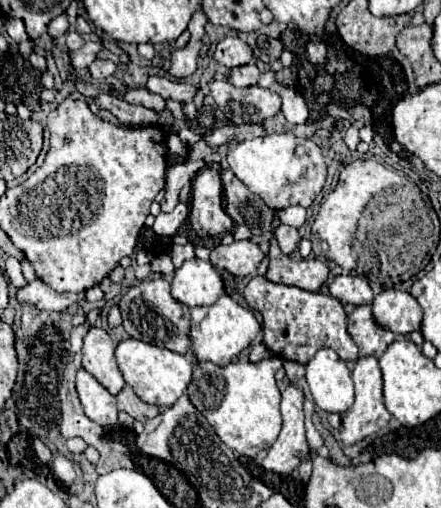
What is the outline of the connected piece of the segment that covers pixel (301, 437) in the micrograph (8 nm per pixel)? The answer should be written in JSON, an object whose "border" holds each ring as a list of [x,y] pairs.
{"border":[[[289,385],[281,397],[281,417],[283,429],[277,441],[271,445],[269,455],[261,461],[263,469],[277,475],[289,475],[301,465],[303,459],[313,459],[317,455],[327,457],[327,447],[313,451],[307,443],[307,429],[303,417],[303,391],[295,385]]]}

